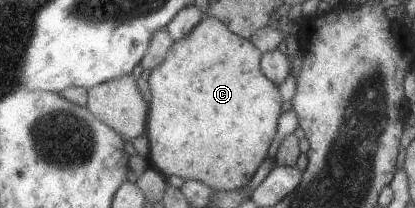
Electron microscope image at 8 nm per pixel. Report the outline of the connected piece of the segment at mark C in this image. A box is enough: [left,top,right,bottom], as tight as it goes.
[144,16,282,192]

